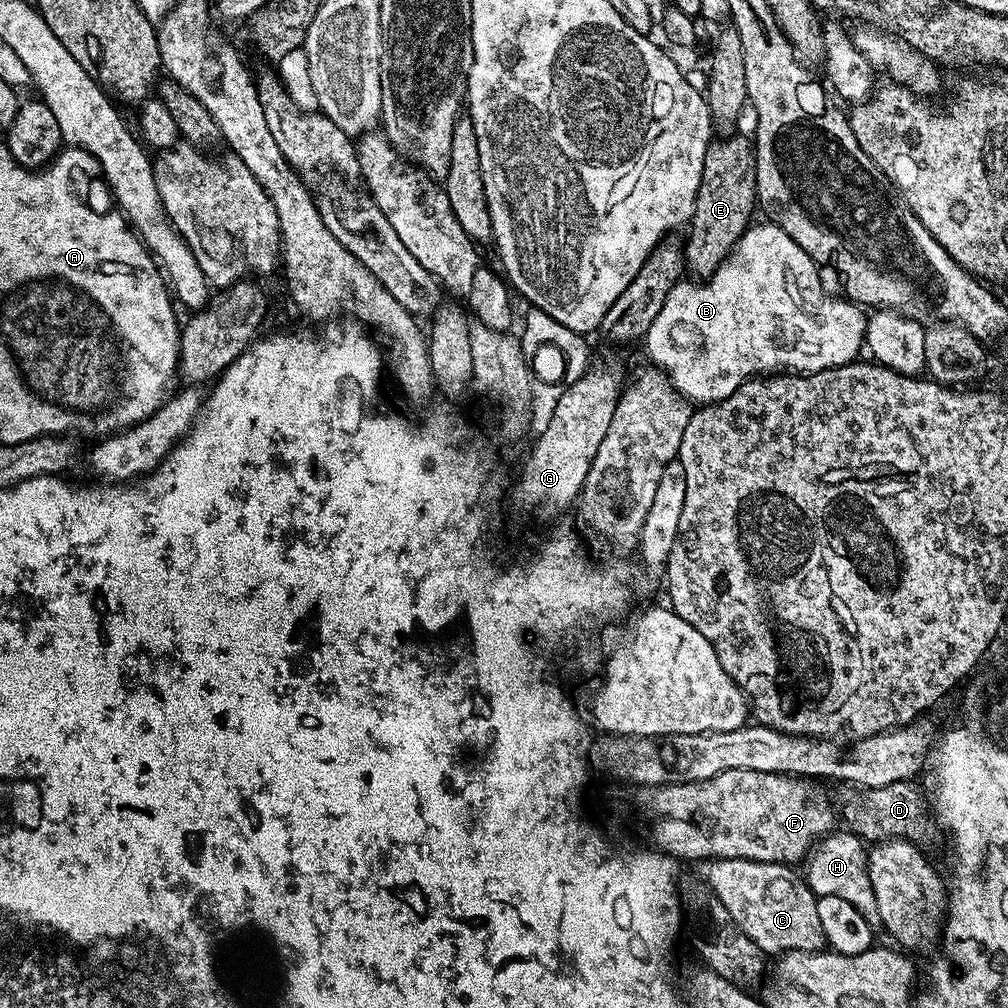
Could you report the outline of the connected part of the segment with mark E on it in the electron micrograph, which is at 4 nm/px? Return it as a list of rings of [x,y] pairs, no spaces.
[[[728,136],[725,140],[719,140],[709,144],[706,150],[702,182],[698,186],[690,227],[687,229],[688,242],[682,248],[685,269],[700,280],[711,277],[723,260],[728,259],[728,253],[749,227],[748,218],[752,210],[754,212],[758,206],[753,141],[744,136]]]

